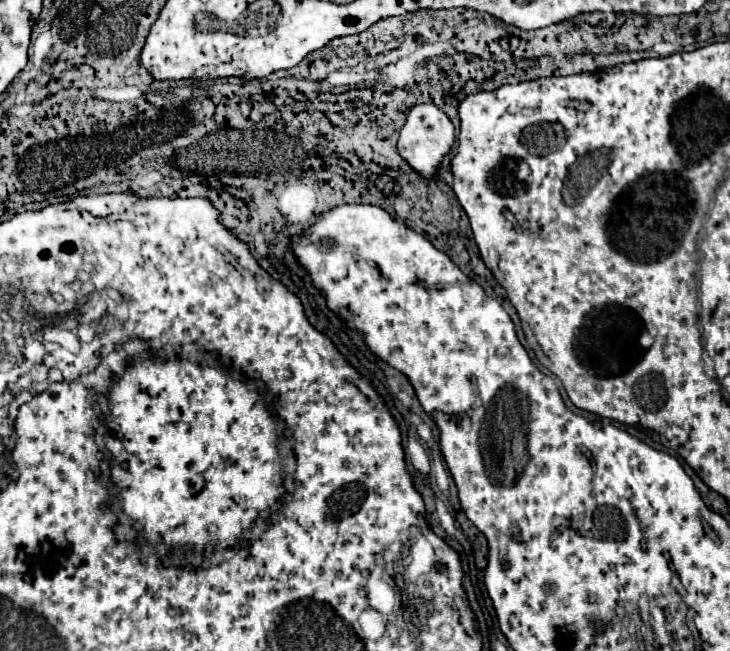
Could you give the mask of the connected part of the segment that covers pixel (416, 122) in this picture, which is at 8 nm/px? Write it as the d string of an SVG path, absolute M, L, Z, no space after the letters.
M422 103L422 105L414 105L410 109L408 119L400 131L398 151L410 163L410 167L414 171L418 171L426 179L432 179L436 175L436 169L438 169L442 157L450 151L452 143L454 143L452 121L434 103Z

